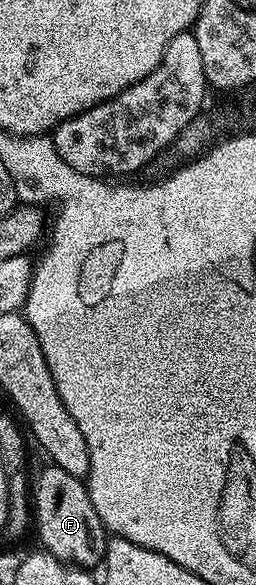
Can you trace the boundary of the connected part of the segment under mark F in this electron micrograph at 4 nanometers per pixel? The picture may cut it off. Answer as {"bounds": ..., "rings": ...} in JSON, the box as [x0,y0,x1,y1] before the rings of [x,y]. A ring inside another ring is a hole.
{"bounds":[30,464,110,568],"rings":[[[59,464],[48,466],[40,475],[35,475],[30,486],[30,506],[34,511],[34,530],[40,533],[40,542],[45,551],[53,554],[59,562],[67,562],[81,568],[93,568],[105,561],[108,553],[108,539],[110,537],[105,530],[98,512],[94,512],[94,504],[88,495],[88,487],[81,479],[70,476],[70,472]]]}

